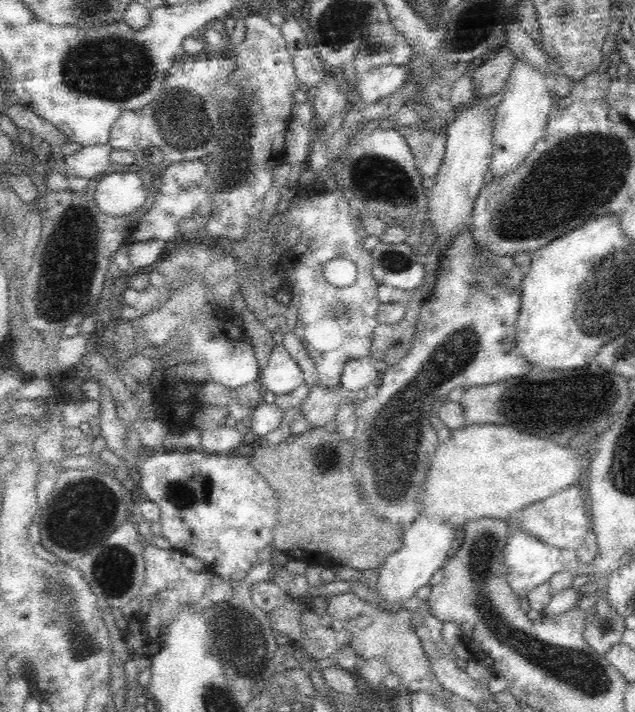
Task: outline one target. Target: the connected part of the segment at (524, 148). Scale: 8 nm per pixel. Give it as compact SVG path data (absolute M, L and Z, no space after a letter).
M516 58L510 76L504 83L503 98L493 117L493 148L489 169L492 177L503 178L511 174L532 151L532 148L544 135L548 124L548 114L551 109L552 96L545 84L545 74L535 66Z

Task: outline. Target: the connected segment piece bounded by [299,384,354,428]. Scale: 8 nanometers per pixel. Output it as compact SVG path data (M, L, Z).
M316 384L309 387L304 402L299 406L300 414L309 423L309 428L325 428L328 422L335 420L338 406L347 397L354 399L350 393L346 393L341 388L328 389L328 387Z

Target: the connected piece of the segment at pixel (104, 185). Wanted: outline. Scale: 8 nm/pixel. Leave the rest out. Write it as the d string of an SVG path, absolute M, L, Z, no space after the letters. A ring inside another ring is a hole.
M112 172L102 176L95 189L95 202L97 208L103 213L110 216L125 217L133 214L137 209L142 207L147 198L148 189L143 185L141 176L134 172Z

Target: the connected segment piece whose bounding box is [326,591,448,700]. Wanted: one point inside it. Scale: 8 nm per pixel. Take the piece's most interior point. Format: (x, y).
(375, 633)

